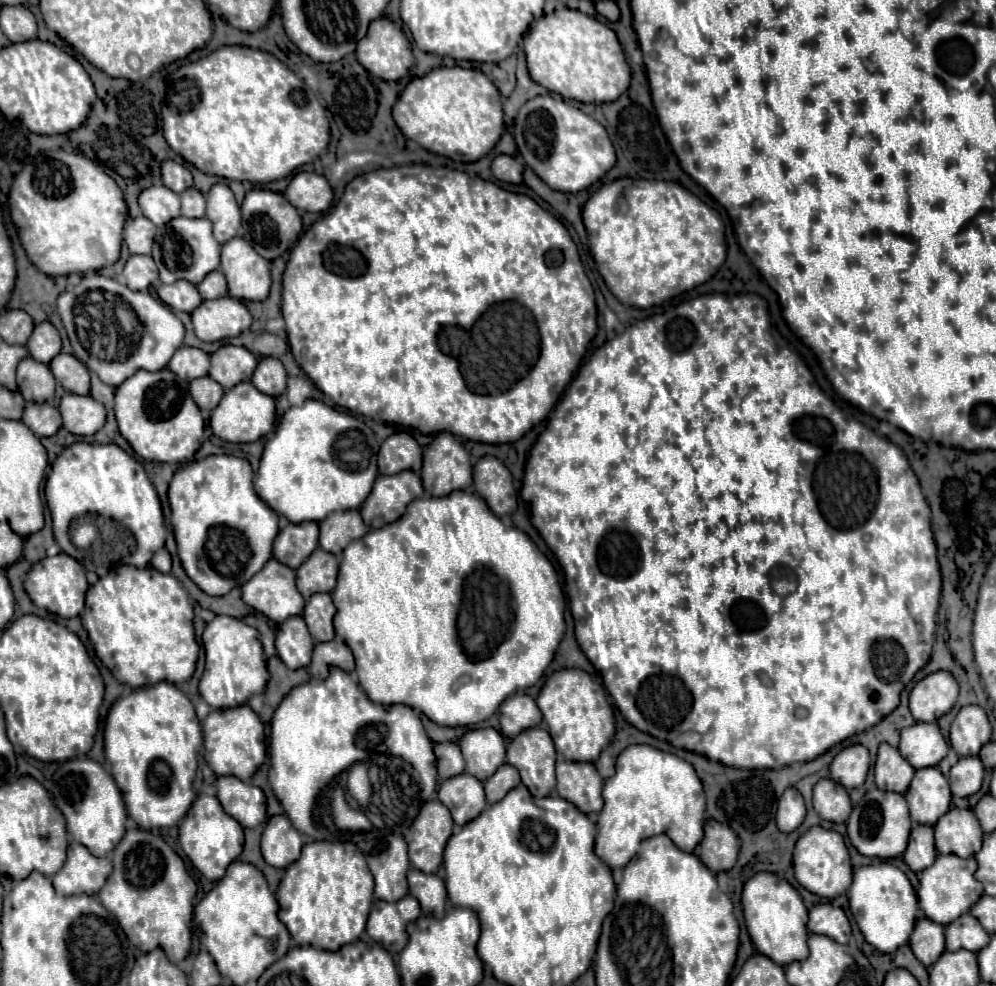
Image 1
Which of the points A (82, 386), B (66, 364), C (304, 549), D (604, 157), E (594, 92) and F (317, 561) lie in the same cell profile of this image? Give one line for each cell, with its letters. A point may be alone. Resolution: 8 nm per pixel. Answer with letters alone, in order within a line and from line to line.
A B
C
D
E
F

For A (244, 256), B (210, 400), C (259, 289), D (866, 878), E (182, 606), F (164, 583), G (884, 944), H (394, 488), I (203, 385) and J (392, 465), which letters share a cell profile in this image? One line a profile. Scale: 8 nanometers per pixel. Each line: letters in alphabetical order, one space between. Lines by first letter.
A C
B I
D G
E F
H
J

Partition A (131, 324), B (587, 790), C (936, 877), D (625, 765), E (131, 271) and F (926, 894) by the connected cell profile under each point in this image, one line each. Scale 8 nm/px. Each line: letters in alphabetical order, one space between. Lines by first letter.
A
B
C F
D
E

